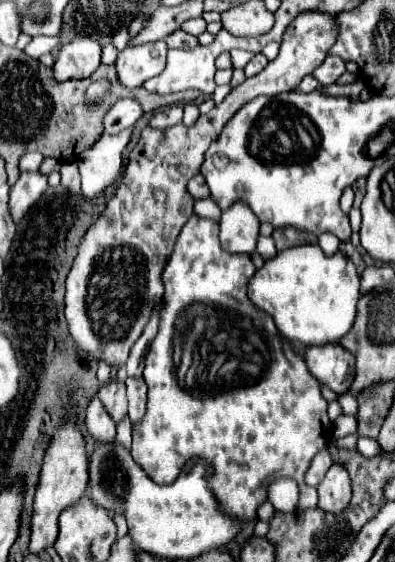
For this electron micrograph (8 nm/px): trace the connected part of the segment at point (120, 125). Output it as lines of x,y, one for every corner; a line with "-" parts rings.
120,99
104,116
104,132
118,134
132,126
143,115
140,104
134,99

